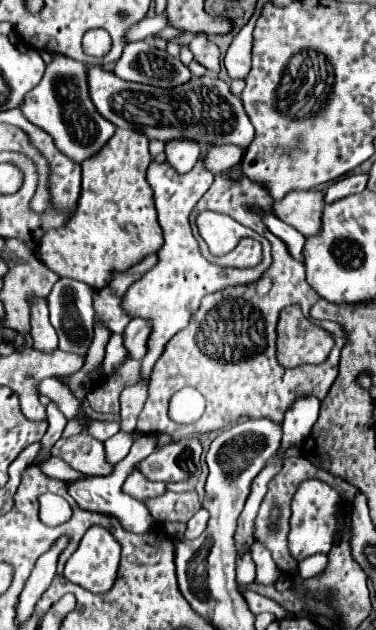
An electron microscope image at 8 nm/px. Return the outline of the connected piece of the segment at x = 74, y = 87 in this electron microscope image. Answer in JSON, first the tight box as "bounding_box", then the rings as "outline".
{"bounding_box":[21,55,115,163],"outline":[[[63,55],[51,59],[41,83],[27,93],[21,111],[33,125],[41,127],[53,137],[53,143],[61,153],[77,163],[83,163],[85,159],[101,151],[101,147],[105,147],[105,143],[115,133],[113,123],[103,119],[87,97],[85,65]]]}

